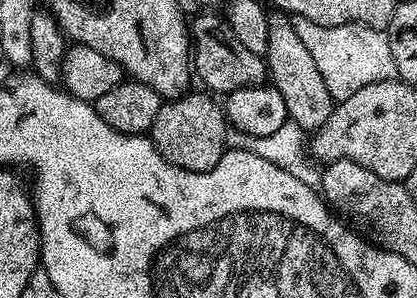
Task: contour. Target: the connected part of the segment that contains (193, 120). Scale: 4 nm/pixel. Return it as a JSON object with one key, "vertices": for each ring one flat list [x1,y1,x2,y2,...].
{"vertices":[[191,90,177,100,165,101,148,133,158,153,168,163,187,168,190,172,210,172,228,148,228,121,223,105,219,101,217,104,213,95,202,92]]}

